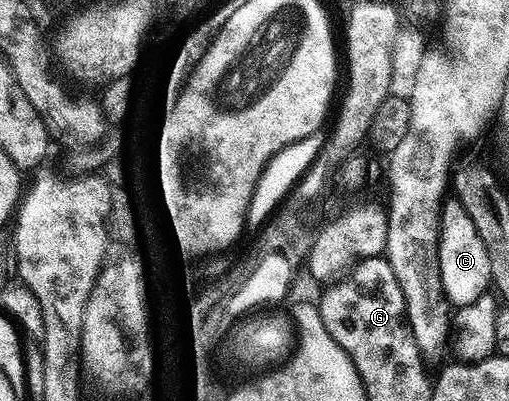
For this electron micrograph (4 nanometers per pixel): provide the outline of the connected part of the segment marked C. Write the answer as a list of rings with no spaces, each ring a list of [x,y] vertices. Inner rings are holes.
[[[457,198],[442,202],[442,225],[438,227],[438,275],[446,300],[454,306],[476,302],[476,298],[487,295],[492,288],[490,247],[484,238],[480,238],[476,222],[472,222],[468,210],[464,210]]]

